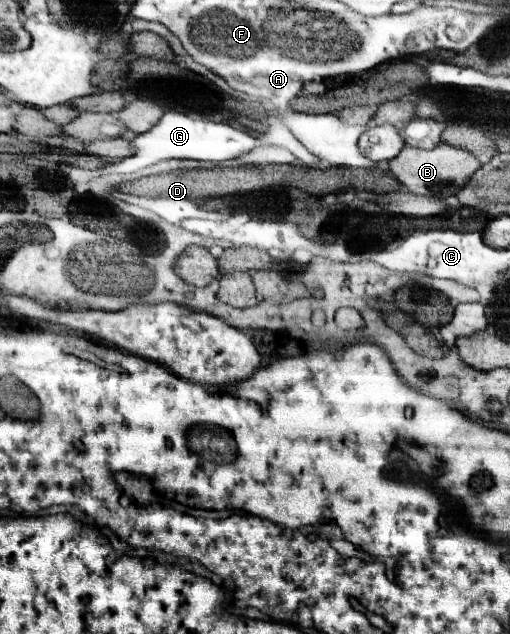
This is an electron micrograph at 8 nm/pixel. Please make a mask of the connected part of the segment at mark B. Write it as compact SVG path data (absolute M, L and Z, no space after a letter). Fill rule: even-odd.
M446 142L438 144L432 150L404 146L404 150L396 158L390 160L392 174L406 186L408 192L422 194L422 196L434 196L434 198L442 198L442 196L446 198L446 196L456 194L480 166L482 162L474 154L462 148L454 148Z

